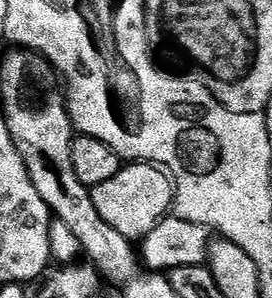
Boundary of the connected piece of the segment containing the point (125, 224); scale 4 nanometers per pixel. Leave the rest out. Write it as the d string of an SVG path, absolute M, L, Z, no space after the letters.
M132 162L123 165L116 176L112 176L112 180L104 180L104 184L93 187L90 195L104 224L116 228L120 236L141 240L171 213L174 205L174 183L162 167L151 166L149 162Z

